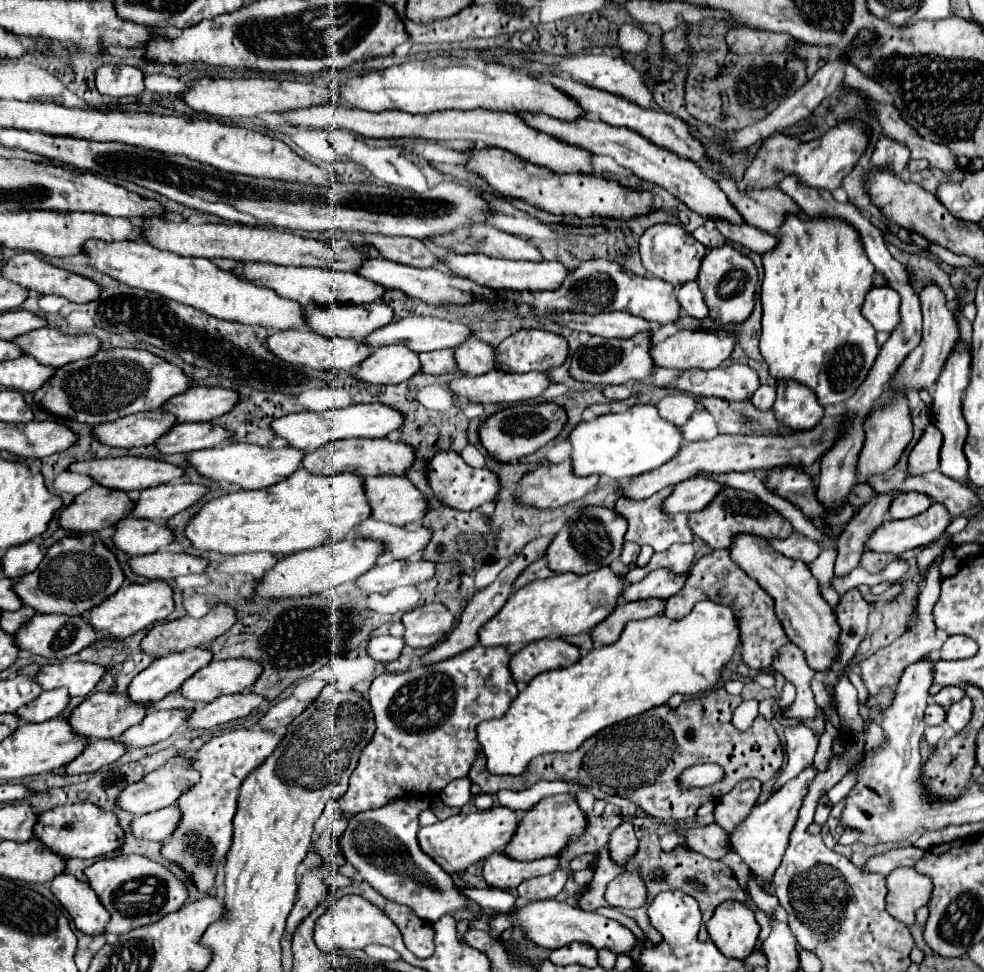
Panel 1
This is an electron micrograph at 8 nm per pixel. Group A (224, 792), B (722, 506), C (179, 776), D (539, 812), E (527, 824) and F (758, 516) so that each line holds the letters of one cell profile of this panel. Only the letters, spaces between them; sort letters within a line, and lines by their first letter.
A
B F
C
D E

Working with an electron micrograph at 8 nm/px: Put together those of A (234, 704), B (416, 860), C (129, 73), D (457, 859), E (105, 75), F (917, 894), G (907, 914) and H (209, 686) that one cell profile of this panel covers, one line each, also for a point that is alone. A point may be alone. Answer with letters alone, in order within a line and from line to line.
A
B
C E
D
F G
H

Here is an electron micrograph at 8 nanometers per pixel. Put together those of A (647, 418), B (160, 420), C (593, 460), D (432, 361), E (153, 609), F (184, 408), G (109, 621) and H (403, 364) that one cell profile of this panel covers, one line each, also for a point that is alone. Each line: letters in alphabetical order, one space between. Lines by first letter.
A C
B
D
E G
F
H

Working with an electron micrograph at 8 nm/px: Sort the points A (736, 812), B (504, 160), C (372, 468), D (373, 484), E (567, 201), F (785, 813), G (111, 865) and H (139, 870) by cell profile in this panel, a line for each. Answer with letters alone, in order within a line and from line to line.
A
B E
C
D
F
G H

